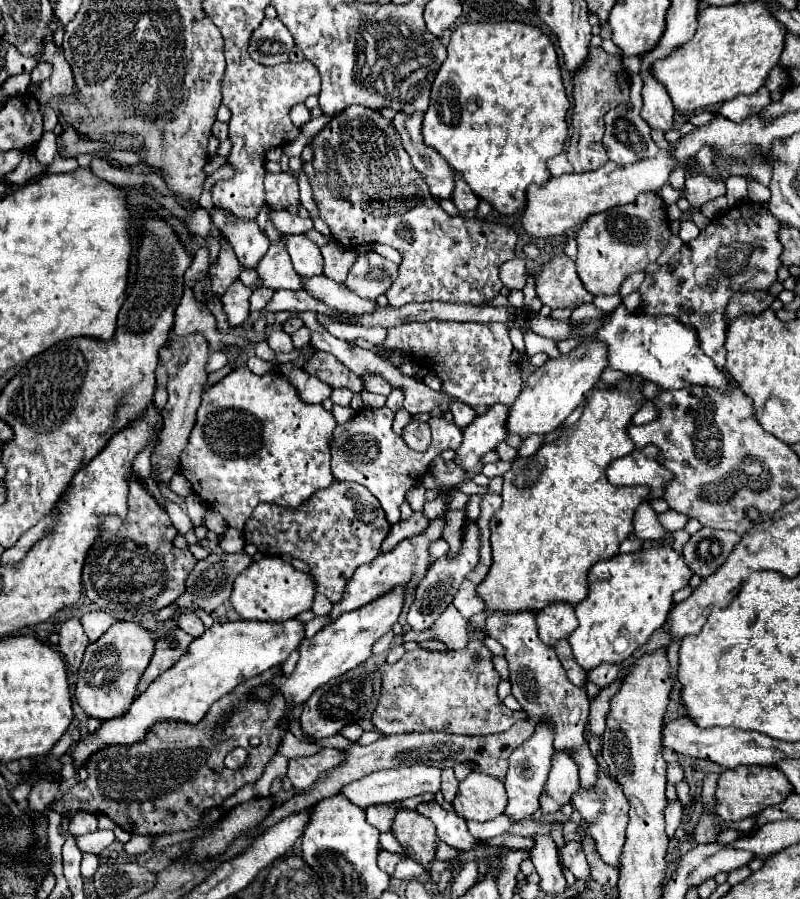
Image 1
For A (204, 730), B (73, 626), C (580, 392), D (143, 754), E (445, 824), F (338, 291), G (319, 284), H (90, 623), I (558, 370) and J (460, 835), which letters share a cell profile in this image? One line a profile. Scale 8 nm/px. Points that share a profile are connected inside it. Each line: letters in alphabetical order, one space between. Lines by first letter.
A D
B
C I
E J
F G
H

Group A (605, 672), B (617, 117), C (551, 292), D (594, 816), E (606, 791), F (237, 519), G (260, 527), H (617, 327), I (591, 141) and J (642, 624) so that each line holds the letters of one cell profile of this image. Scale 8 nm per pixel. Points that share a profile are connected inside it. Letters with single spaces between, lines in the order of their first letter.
A
B
C
D E
F
G
H
I
J

